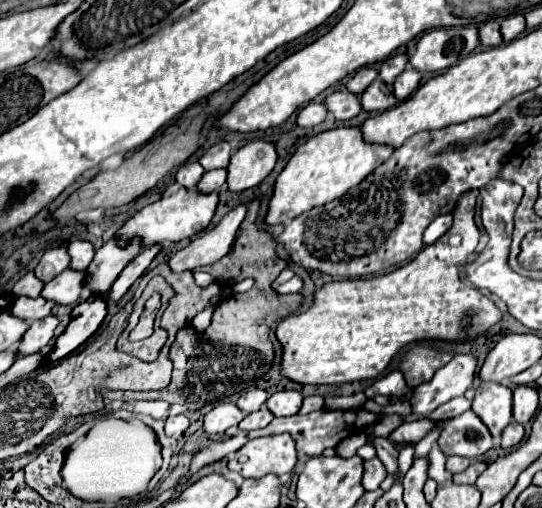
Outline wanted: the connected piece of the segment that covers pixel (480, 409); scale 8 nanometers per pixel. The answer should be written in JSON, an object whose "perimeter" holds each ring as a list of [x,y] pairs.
{"perimeter":[[[483,382],[473,400],[473,412],[485,422],[499,446],[503,428],[511,422],[511,388],[495,382]]]}

